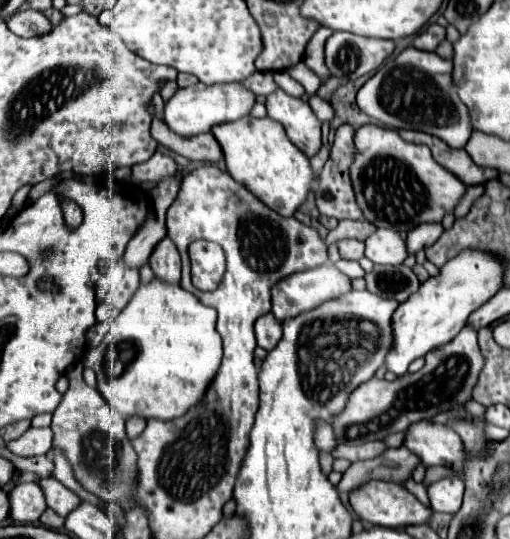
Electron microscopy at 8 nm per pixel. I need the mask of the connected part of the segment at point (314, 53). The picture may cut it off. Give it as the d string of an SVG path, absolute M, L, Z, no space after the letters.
M318 29L308 47L306 47L306 53L304 53L304 63L320 77L320 79L328 79L328 69L324 65L324 43L326 39L332 35L330 29Z

